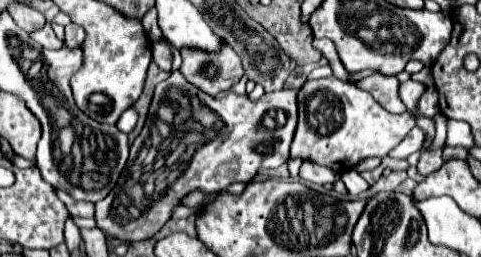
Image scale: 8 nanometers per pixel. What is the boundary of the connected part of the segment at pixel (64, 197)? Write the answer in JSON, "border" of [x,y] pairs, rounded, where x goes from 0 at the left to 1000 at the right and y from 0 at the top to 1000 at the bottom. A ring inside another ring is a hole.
{"border":[[[123,743],[123,774],[139,798],[139,813],[152,844],[193,844],[198,837],[198,798],[185,782],[156,782],[135,743]]]}

